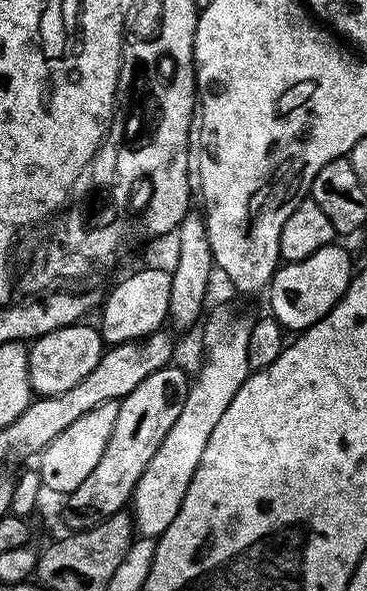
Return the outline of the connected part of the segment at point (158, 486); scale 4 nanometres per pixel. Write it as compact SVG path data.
M225 306L216 309L208 308L203 329L203 366L199 374L194 374L185 395L185 407L181 407L181 416L169 435L165 435L165 443L157 447L157 455L149 459L149 467L141 475L135 488L133 498L133 520L139 537L157 539L177 519L177 511L181 511L181 503L185 499L185 491L189 491L189 483L193 483L193 475L197 471L197 463L201 463L201 455L209 443L209 435L213 435L213 427L225 415L229 403L237 391L241 391L241 383L251 376L249 367L249 331L252 322L246 321L239 313L230 313Z

